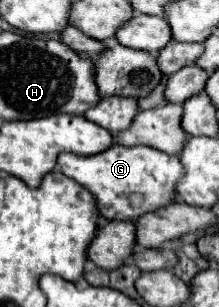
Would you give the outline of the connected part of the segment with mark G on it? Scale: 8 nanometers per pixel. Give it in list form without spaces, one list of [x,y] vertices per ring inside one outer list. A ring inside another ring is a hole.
[[[110,146],[108,150],[94,154],[94,156],[78,156],[78,154],[68,154],[62,152],[58,156],[58,168],[62,174],[70,176],[72,180],[76,180],[80,186],[88,188],[96,200],[96,208],[98,212],[108,218],[108,220],[136,220],[140,214],[144,212],[152,212],[156,208],[162,208],[170,202],[176,200],[176,180],[180,180],[180,176],[184,174],[184,168],[180,164],[180,160],[176,156],[164,154],[164,152],[156,152],[156,148],[148,148],[148,146],[132,146],[132,148],[124,148],[124,146]],[[132,196],[140,196],[142,202],[138,206],[132,204]]]

